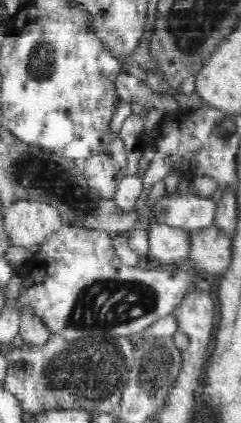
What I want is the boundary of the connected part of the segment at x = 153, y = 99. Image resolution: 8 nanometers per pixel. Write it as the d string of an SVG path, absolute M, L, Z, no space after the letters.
M121 73L115 78L115 87L121 102L140 103L148 109L155 108L164 115L178 111L178 103L170 94L163 94L161 97L137 76Z

